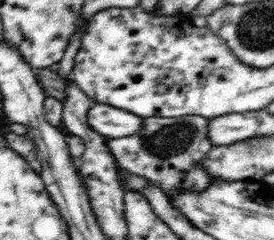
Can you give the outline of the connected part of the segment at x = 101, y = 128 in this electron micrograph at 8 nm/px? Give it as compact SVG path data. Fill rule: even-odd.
M101 103L94 104L88 110L87 122L94 131L106 138L126 137L130 133L134 135L142 125L142 119L136 117L135 113Z

